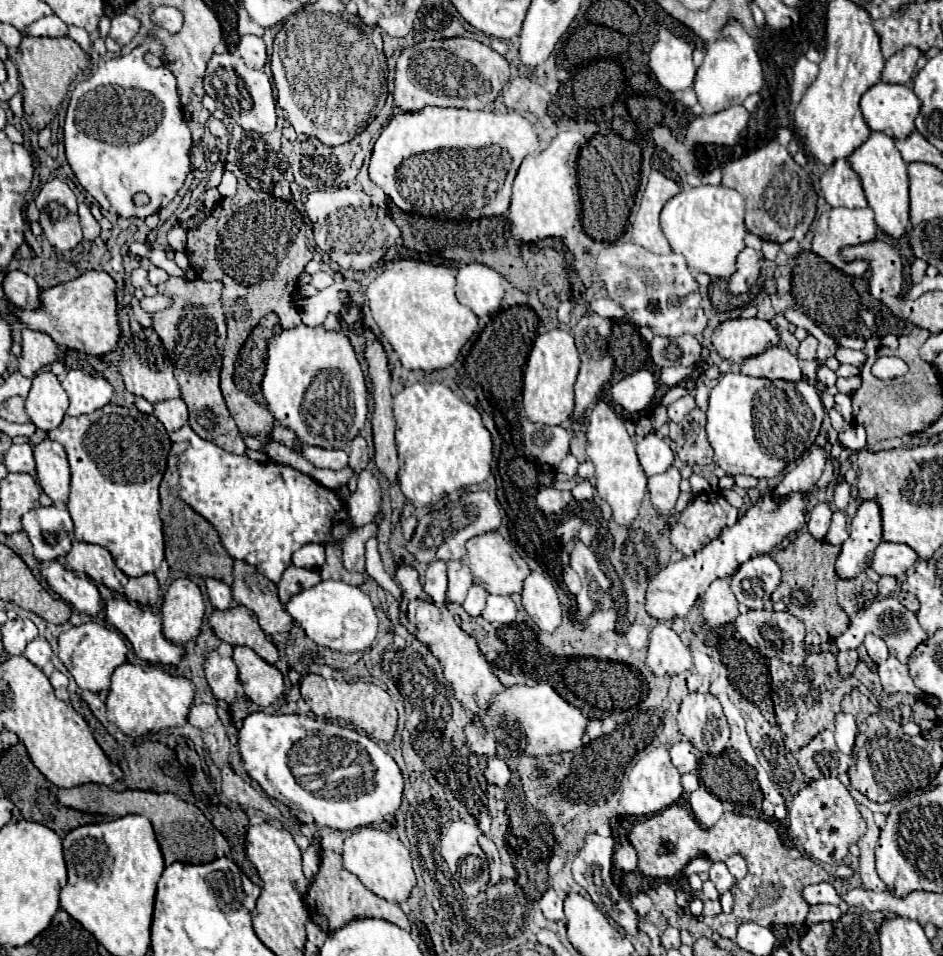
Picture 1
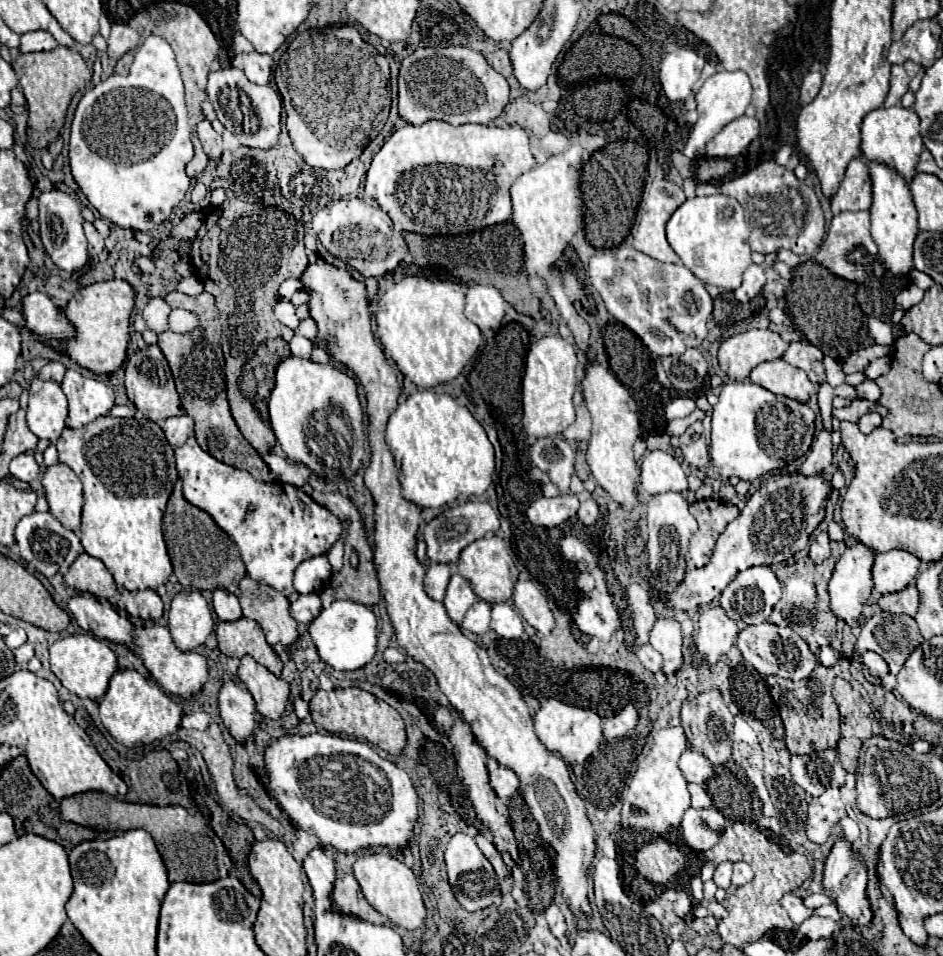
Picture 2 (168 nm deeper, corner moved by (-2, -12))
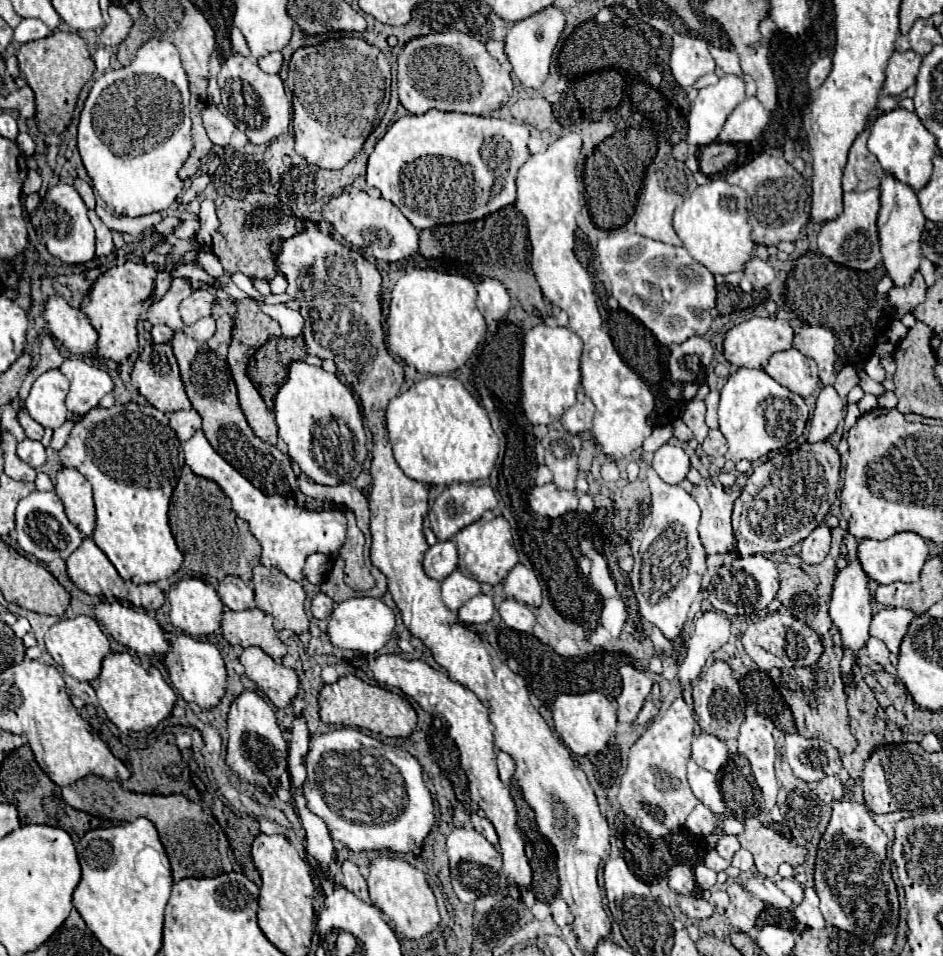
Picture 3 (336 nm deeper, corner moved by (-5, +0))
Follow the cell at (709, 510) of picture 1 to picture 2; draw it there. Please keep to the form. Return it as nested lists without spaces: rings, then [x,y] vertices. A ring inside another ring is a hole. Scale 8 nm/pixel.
[[[696,500],[690,504],[692,516],[698,520],[698,532],[690,540],[688,558],[696,568],[708,564],[718,536],[724,532],[726,524],[732,522],[740,512],[734,504],[724,504],[720,500]]]

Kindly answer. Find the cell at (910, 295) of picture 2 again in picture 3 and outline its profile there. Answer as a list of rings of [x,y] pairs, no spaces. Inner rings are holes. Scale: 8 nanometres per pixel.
[[[915,272],[915,276],[913,276],[913,280],[911,280],[909,286],[905,286],[905,288],[893,286],[889,290],[887,298],[897,308],[897,314],[901,318],[903,314],[911,312],[913,308],[917,308],[925,300],[925,290],[927,290],[927,286],[925,286],[923,276],[919,272]]]

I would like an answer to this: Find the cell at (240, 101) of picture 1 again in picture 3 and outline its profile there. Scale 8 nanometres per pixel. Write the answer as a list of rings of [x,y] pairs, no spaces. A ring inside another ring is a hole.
[[[233,54],[221,64],[217,82],[221,88],[221,100],[229,108],[227,116],[241,132],[247,134],[249,142],[267,144],[289,128],[291,102],[285,96],[285,90],[283,90],[285,86],[279,76],[269,76],[249,58],[241,54]]]

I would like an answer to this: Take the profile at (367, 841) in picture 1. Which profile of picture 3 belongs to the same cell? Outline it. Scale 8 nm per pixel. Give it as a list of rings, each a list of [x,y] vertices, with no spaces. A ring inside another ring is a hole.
[[[379,852],[369,866],[367,876],[369,896],[373,898],[375,906],[379,906],[391,920],[393,928],[401,932],[407,940],[415,940],[419,936],[425,936],[433,932],[439,924],[439,912],[435,904],[435,896],[425,880],[425,874],[405,862],[403,858],[387,852]]]

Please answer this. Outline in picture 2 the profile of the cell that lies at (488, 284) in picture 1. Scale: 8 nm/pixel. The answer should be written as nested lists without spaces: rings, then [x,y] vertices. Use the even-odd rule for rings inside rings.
[[[470,284],[466,292],[466,316],[472,320],[486,338],[492,338],[504,318],[506,300],[494,286]]]

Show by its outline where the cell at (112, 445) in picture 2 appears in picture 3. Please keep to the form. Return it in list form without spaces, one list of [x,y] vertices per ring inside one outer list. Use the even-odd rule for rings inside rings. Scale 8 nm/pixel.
[[[137,402],[89,410],[59,450],[63,466],[79,470],[93,486],[97,520],[91,538],[123,580],[157,582],[173,576],[183,562],[167,518],[173,488],[185,466],[181,450],[169,418],[151,404]]]

